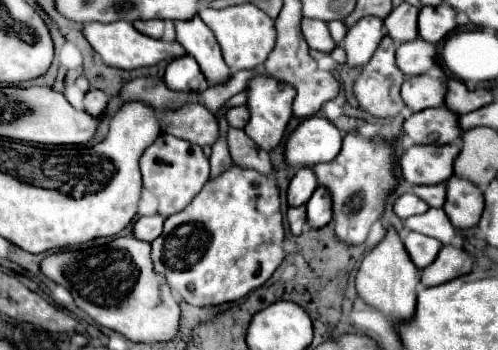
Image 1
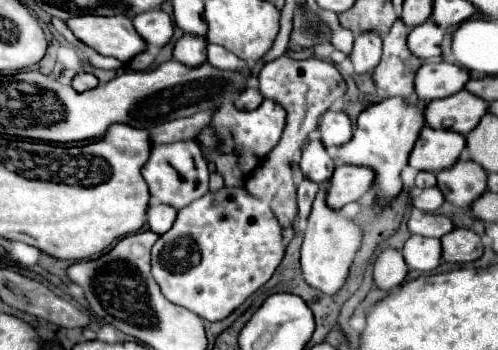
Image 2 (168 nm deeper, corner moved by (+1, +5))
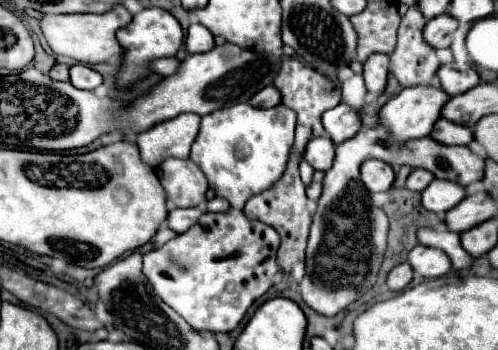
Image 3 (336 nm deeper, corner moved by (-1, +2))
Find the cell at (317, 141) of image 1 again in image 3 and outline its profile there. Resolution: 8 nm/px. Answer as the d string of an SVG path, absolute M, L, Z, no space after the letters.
M339 103L337 107L323 113L323 127L325 127L327 135L331 137L331 141L335 145L339 145L339 143L351 139L353 135L357 135L359 127L361 127L361 117L349 105Z

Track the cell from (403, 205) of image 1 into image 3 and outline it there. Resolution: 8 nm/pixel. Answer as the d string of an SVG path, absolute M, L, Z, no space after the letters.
M435 179L425 191L423 191L423 207L433 213L449 211L453 209L461 199L465 197L465 189L453 181Z

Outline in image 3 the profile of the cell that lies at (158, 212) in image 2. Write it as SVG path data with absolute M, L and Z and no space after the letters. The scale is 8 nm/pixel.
M189 207L189 209L171 209L167 213L167 227L173 229L175 233L185 233L191 225L197 223L201 217L201 207Z

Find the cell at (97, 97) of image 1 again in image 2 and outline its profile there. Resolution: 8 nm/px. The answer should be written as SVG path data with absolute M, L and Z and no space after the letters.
M79 72L79 74L73 78L71 86L73 86L77 92L83 92L83 90L91 90L91 88L99 86L99 80L97 80L93 74L87 74L87 72Z

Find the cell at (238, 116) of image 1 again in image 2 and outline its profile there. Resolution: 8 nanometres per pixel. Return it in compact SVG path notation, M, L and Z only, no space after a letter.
M247 88L247 90L235 100L235 106L237 106L239 110L255 110L255 108L259 108L261 102L263 102L261 92L255 90L255 88Z

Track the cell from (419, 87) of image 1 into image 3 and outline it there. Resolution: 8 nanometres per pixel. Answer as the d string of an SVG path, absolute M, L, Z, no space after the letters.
M441 65L437 69L437 79L441 83L441 89L447 91L447 95L461 95L463 91L469 91L475 85L479 85L479 75L471 65Z

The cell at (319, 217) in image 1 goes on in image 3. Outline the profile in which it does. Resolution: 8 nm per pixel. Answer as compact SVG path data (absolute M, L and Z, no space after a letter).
M369 159L361 165L361 183L371 195L379 191L387 191L393 185L393 179L395 179L393 167L385 161Z

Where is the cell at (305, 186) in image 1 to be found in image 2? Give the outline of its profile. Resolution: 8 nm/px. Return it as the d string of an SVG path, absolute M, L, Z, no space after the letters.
M311 140L303 148L301 170L303 170L303 176L311 178L317 184L323 184L325 180L329 180L333 176L335 164L333 164L331 156L327 154L327 150L325 150L321 140Z

